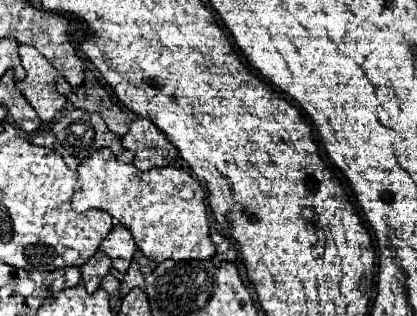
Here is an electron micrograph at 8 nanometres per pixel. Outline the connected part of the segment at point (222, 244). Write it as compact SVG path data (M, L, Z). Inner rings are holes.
M215 231L215 233L211 233L211 239L217 247L217 257L219 259L223 259L223 261L235 261L237 259L237 245L229 237Z

